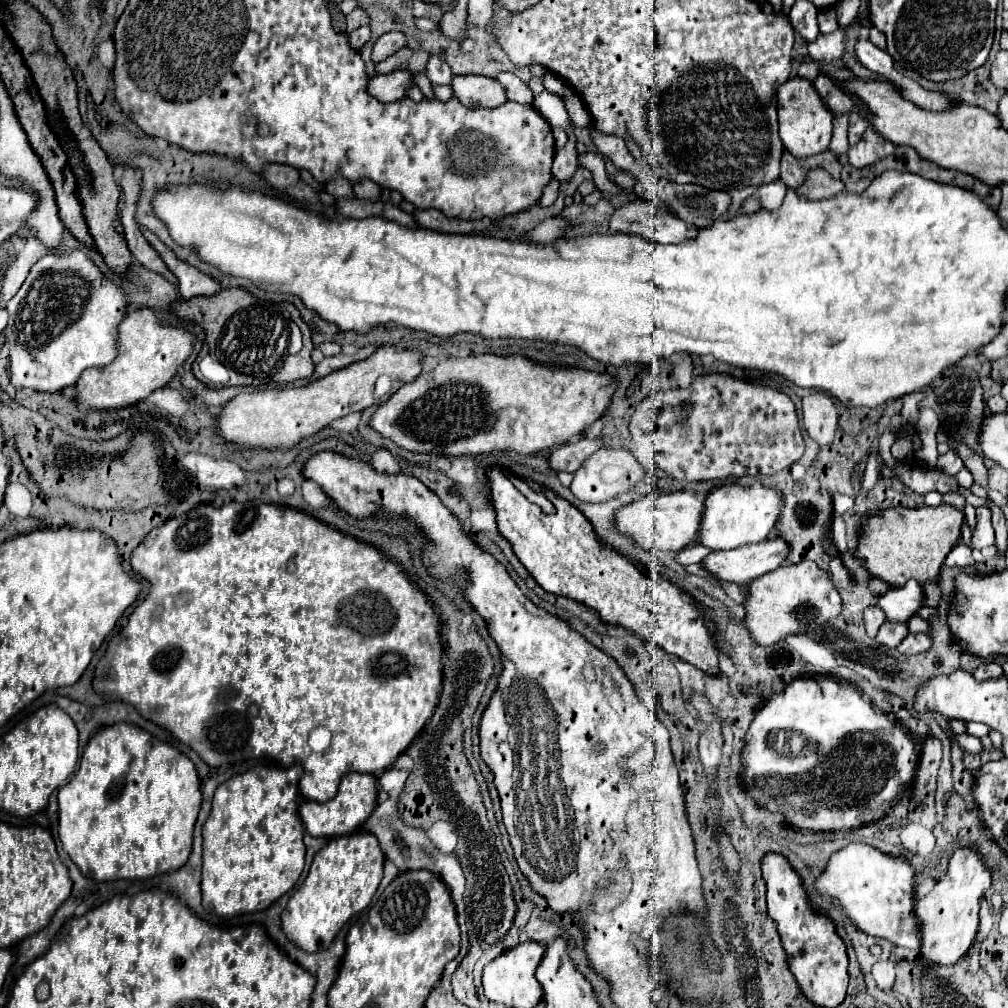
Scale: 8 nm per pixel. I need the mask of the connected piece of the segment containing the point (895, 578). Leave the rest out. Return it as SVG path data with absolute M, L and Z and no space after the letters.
M942 504L938 508L890 508L880 514L862 520L862 536L856 556L864 560L872 576L886 580L890 586L902 586L906 580L916 580L918 584L936 582L942 564L950 550L958 544L962 534L964 512L954 506Z

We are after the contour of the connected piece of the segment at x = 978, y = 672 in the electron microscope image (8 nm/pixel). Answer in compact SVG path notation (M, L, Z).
M986 662L986 664L980 664L976 670L974 670L974 678L976 680L990 680L994 676L1002 676L1002 666L998 662Z

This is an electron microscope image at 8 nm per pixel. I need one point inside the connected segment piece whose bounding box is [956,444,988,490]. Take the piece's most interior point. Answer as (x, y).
(974, 463)

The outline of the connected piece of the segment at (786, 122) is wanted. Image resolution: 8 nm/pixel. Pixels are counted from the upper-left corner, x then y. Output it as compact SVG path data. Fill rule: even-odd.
M790 78L778 88L778 124L780 124L780 138L784 148L798 156L814 156L824 150L828 150L830 138L832 138L832 112L822 100L822 96L816 92L814 84L806 78Z

